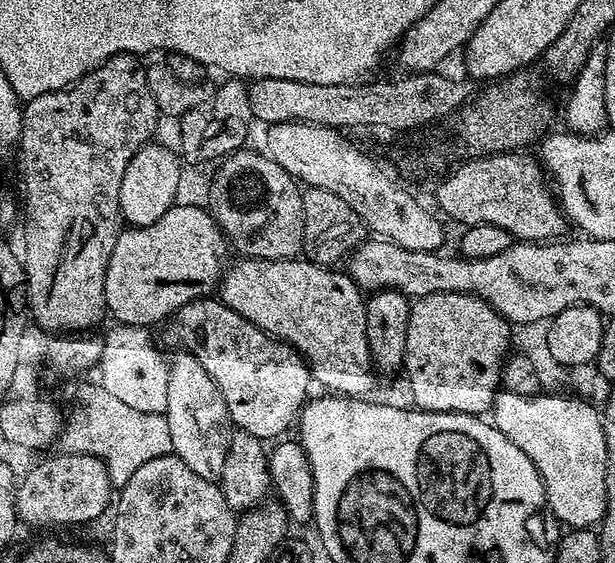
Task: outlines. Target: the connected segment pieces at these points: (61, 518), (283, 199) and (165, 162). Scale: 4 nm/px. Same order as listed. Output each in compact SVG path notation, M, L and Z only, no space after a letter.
M53 454L31 465L16 487L16 512L21 523L34 526L80 524L96 519L111 505L114 487L108 481L105 464L88 454Z
M263 151L231 152L215 165L212 185L208 188L206 207L216 219L227 243L232 244L244 258L254 260L295 260L304 250L304 215L302 214L301 185L278 162L274 162Z
M149 142L130 158L126 166L126 174L122 174L122 190L118 190L120 215L125 225L141 228L150 226L150 222L158 222L166 210L177 203L176 191L180 188L180 164L182 160L175 151L163 148L157 142Z

